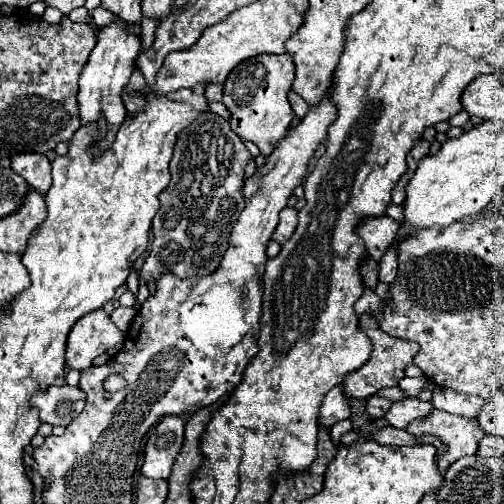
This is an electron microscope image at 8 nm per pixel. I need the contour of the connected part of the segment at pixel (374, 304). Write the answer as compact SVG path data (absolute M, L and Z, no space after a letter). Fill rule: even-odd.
M364 287L364 293L362 293L362 297L356 301L354 309L356 309L356 315L378 313L378 311L382 309L382 301L380 301L380 297L378 297L370 287Z

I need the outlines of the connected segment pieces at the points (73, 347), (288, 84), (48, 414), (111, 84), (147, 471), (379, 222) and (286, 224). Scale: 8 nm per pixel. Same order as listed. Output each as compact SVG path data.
M102 309L84 315L68 335L66 363L72 369L88 369L92 361L110 347L122 343L122 333Z
M262 53L244 63L238 63L226 83L224 83L224 105L232 113L232 131L244 141L254 141L260 147L262 155L270 155L278 139L282 139L294 119L294 111L288 103L288 93L292 89L292 79L296 77L292 57L288 53L274 55Z
M68 383L50 385L32 395L30 405L38 409L38 417L42 423L50 425L70 425L84 409L86 395L78 387Z
M114 17L114 21L98 31L98 43L90 53L90 59L80 75L80 91L78 91L78 105L80 105L80 117L82 125L96 121L100 115L108 121L108 137L94 149L94 153L104 151L112 145L114 135L124 121L124 103L122 103L122 91L134 71L134 61L138 53L142 51L142 39L140 35L130 31L130 23L120 23L120 19Z
M164 417L150 433L144 449L142 475L168 479L176 455L184 443L184 421L180 417Z
M380 215L380 217L362 219L356 225L356 233L364 241L368 255L372 255L376 261L380 261L380 257L386 251L386 247L390 247L394 243L398 227L400 225L392 217Z
M286 207L280 211L280 223L272 235L274 241L286 243L292 237L292 231L296 229L296 215L298 215L298 209L294 207Z

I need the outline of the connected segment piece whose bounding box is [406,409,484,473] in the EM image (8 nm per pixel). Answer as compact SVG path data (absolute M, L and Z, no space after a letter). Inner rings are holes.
M432 409L430 415L410 421L406 431L416 437L424 433L432 433L440 437L444 443L448 443L448 453L438 461L440 473L444 473L460 457L474 455L478 451L480 439L484 437L482 427L474 419L452 415L442 409Z

